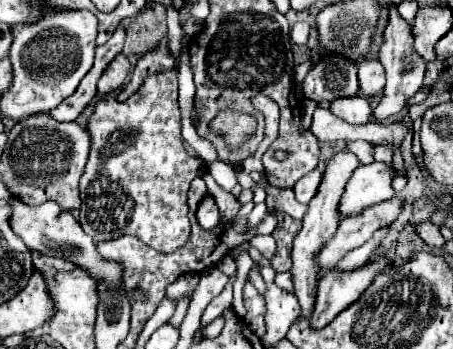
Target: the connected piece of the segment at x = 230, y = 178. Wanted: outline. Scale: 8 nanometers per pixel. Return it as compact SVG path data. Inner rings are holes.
M212 163L210 167L208 167L208 171L212 173L212 177L216 179L216 183L222 187L222 189L226 189L226 191L230 191L234 185L238 185L238 179L236 179L236 173L234 173L234 169L232 169L232 165L228 165L228 163Z

